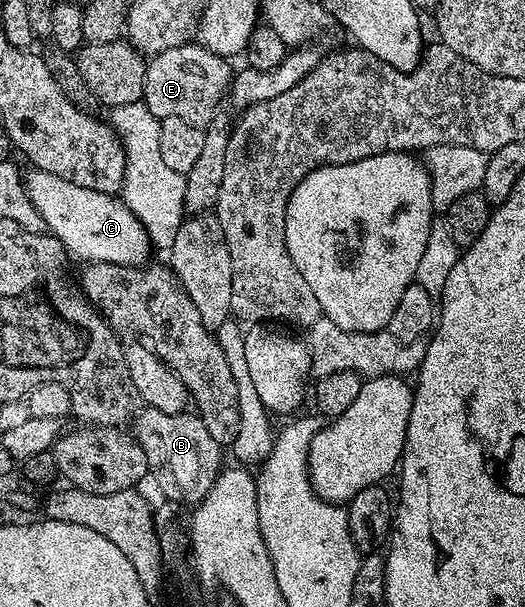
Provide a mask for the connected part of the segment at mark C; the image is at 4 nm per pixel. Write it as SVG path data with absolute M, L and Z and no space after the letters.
M33 170L25 180L25 191L36 211L39 213L41 222L47 230L62 241L64 248L73 258L80 258L84 263L108 263L130 264L141 266L149 260L152 246L148 234L141 222L134 217L134 213L117 196L98 193L97 190L87 189L85 186L74 185L73 182L64 178L54 177L45 171Z

